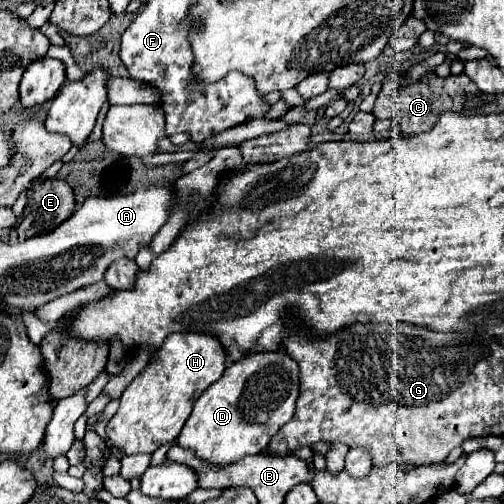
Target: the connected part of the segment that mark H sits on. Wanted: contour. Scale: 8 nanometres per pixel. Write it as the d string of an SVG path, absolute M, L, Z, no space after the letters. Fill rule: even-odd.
M171 334L159 348L159 354L151 356L149 364L125 388L119 410L107 426L111 442L127 456L139 452L151 454L161 444L175 442L193 410L193 402L203 394L203 390L221 378L225 364L227 352L213 334Z

